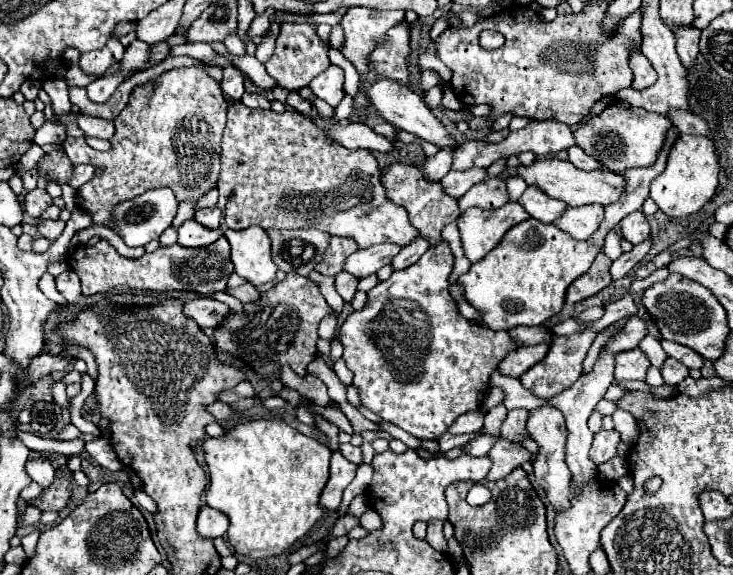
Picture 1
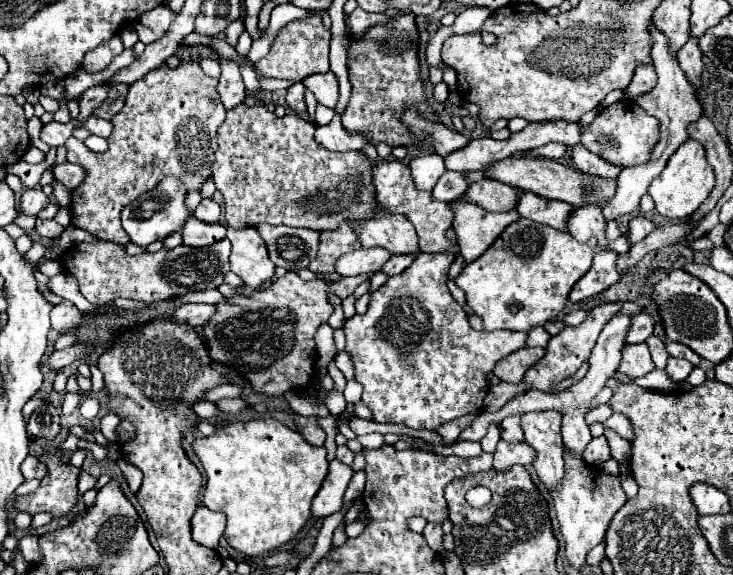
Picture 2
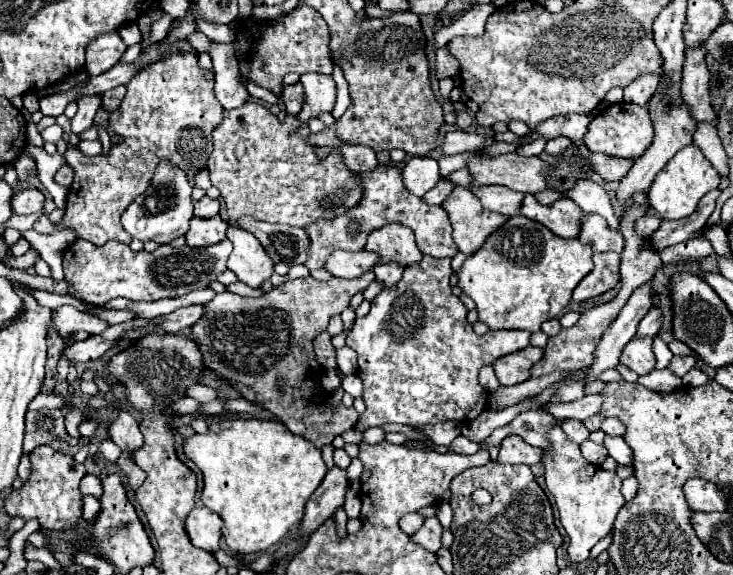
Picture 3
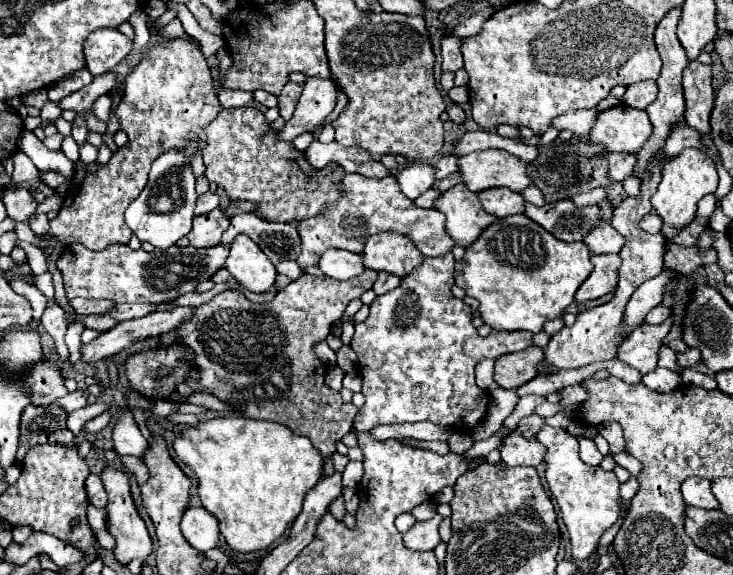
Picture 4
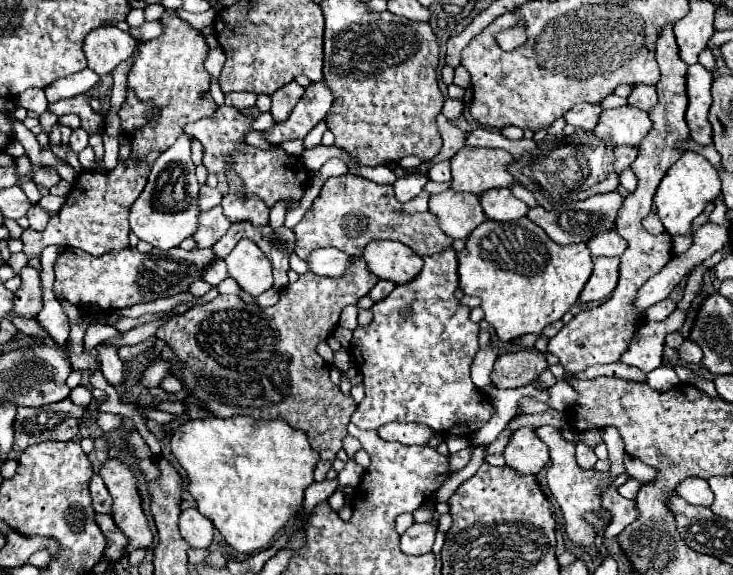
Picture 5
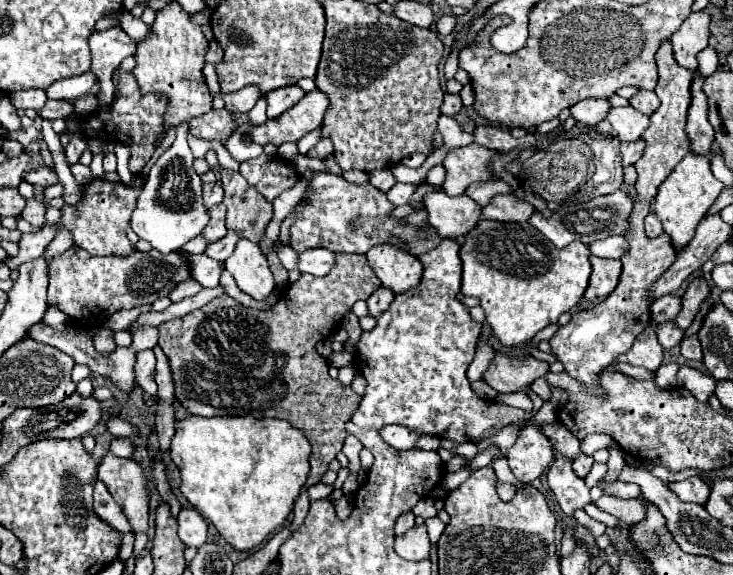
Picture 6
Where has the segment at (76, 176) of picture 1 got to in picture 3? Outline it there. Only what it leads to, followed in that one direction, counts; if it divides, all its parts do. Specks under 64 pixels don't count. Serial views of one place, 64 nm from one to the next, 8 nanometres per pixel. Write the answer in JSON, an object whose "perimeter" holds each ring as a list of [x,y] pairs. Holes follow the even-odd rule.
{"perimeter":[[[66,164],[66,166],[62,166],[58,172],[56,172],[56,176],[54,176],[54,182],[58,182],[60,186],[70,186],[72,184],[72,180],[74,180],[74,170]]]}

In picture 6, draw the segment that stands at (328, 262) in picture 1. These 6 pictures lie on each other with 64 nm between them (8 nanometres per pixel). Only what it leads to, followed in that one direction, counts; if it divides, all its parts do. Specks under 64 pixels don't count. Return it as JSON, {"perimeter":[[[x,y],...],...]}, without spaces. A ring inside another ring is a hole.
{"perimeter":[[[314,172],[308,180],[308,190],[300,198],[298,206],[292,210],[296,212],[296,222],[292,224],[292,248],[300,254],[308,248],[328,248],[332,252],[348,252],[348,254],[366,254],[372,246],[384,244],[390,236],[404,236],[408,240],[410,252],[414,256],[428,252],[428,248],[436,248],[442,236],[432,228],[432,236],[418,238],[416,230],[404,226],[400,220],[390,218],[394,210],[388,202],[386,194],[374,188],[372,184],[354,186],[346,182],[342,176],[328,174],[328,172]]]}

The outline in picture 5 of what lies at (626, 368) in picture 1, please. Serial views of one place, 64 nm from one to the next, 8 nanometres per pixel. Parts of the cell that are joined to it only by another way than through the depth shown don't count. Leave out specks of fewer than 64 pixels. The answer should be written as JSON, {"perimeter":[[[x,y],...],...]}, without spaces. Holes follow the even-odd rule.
{"perimeter":[[[694,268],[688,274],[688,284],[686,284],[686,292],[682,302],[678,302],[676,312],[672,312],[666,320],[662,322],[650,322],[646,320],[644,326],[640,326],[640,330],[634,334],[628,350],[620,356],[620,362],[636,366],[644,372],[652,372],[654,368],[658,368],[662,364],[662,350],[664,350],[664,336],[668,332],[680,330],[684,326],[686,320],[686,312],[692,304],[692,300],[698,296],[700,288],[692,288],[692,286],[700,286],[700,284],[692,284],[692,278],[700,278],[704,272],[698,268]]]}

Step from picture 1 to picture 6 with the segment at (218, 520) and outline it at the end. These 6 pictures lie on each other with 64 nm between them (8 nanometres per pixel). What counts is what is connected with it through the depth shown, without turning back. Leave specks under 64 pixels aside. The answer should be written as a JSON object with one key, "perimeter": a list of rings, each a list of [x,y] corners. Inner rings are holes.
{"perimeter":[[[182,508],[178,516],[178,536],[186,546],[200,548],[206,542],[208,526],[194,508]]]}

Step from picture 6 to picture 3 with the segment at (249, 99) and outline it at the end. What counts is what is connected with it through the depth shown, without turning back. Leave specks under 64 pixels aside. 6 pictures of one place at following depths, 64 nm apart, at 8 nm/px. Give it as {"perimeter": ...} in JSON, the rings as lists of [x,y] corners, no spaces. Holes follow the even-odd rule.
{"perimeter":[[[192,32],[187,37],[187,41],[198,52],[200,52],[200,48],[206,48],[210,52],[215,78],[214,92],[216,98],[222,102],[222,106],[226,110],[242,106],[250,98],[250,94],[240,84],[234,44],[210,44],[202,32]]]}

